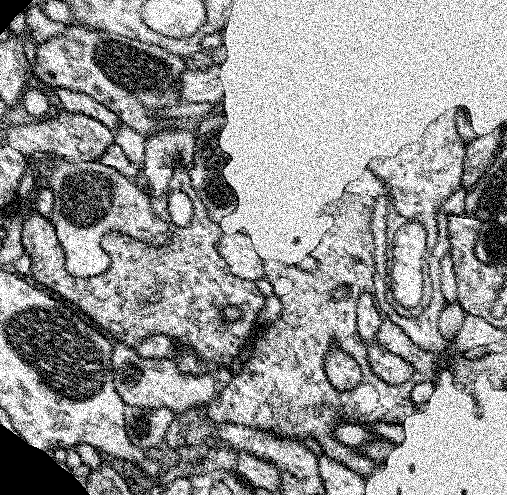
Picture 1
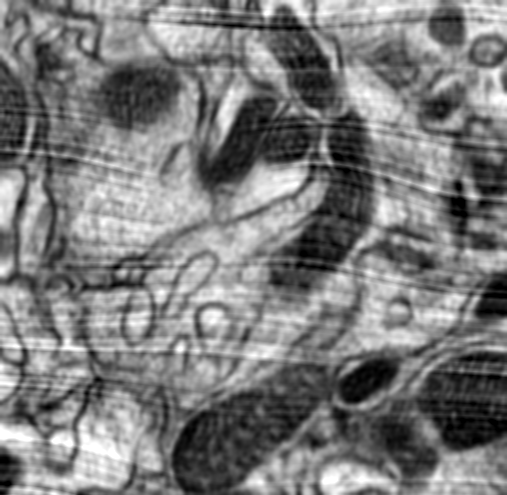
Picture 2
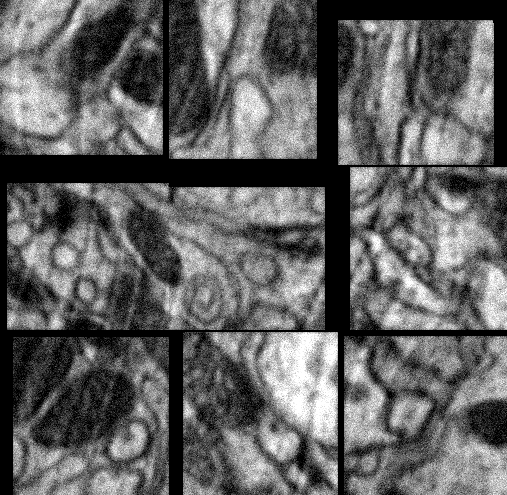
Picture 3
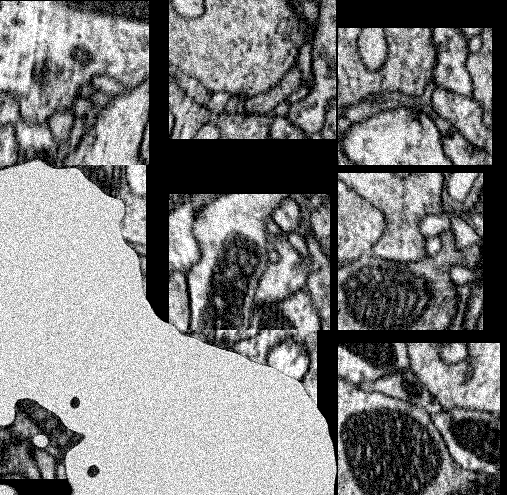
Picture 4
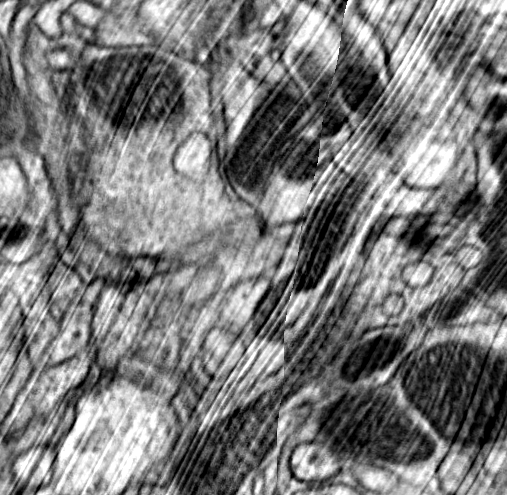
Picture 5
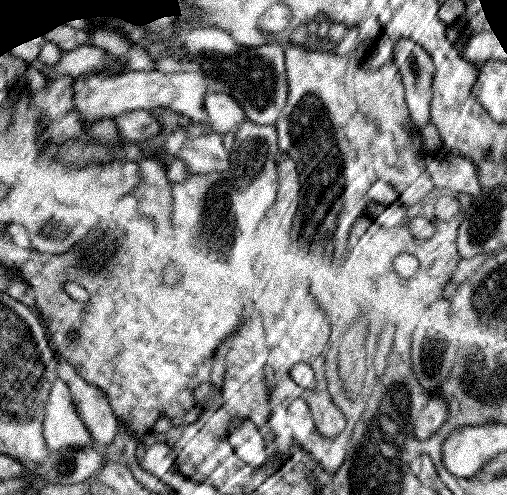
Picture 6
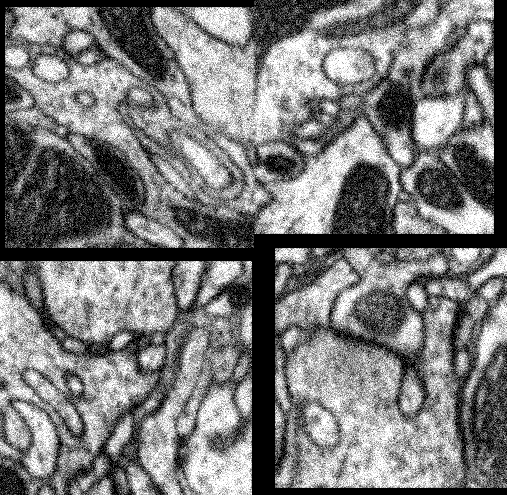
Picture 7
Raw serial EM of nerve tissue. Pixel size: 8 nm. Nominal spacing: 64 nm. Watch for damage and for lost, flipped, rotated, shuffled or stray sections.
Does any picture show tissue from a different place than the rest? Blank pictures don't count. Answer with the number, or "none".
none

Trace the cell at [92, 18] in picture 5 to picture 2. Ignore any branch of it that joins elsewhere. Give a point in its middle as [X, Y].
[39, 20]

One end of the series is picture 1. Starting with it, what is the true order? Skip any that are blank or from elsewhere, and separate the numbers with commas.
1, 7, 6, 2, 4, 5, 3

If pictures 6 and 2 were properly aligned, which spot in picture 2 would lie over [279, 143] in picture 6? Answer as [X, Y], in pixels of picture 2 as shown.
[318, 144]

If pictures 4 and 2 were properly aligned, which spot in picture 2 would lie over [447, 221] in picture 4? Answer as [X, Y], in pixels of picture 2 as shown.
[67, 21]

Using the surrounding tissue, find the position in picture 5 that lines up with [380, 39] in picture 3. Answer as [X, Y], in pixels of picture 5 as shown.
[52, 72]

